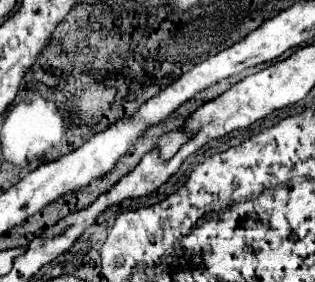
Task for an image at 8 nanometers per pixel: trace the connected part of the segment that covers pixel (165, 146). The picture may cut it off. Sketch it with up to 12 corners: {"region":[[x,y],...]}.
{"region":[[180,129],[158,139],[156,147],[170,159],[186,143],[188,133]]}

